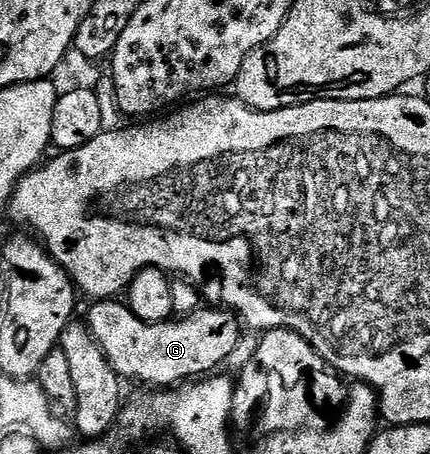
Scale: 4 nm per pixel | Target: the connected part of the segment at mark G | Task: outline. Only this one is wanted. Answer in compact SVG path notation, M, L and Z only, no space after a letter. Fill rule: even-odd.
M99 299L92 305L85 321L107 352L112 367L120 378L140 381L147 385L143 387L178 387L192 379L206 378L218 370L218 365L226 366L237 351L237 343L245 337L239 330L240 318L226 307L200 307L178 319L146 321L133 315L119 299Z

